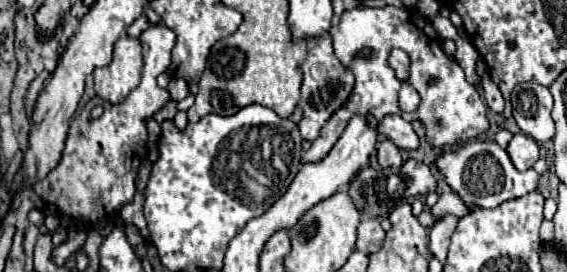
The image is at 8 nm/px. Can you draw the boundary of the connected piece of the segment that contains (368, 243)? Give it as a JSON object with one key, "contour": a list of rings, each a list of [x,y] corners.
{"contour":[[[367,218],[359,226],[359,236],[357,236],[355,248],[365,254],[375,254],[377,250],[381,250],[383,240],[385,240],[385,230],[381,228],[381,224],[373,218]]]}

